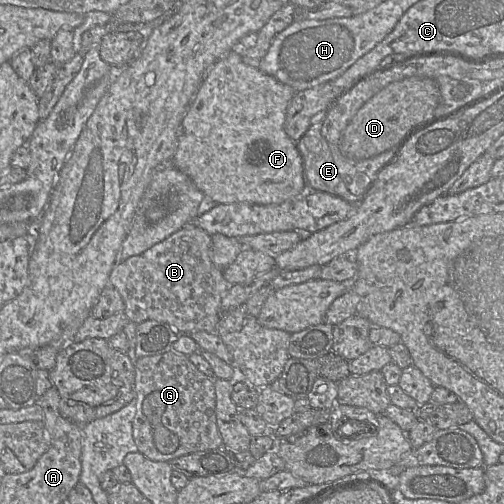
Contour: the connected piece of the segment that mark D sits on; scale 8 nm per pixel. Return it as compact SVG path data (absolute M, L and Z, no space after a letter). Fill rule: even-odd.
M411 77L389 84L362 106L345 128L339 142L341 153L363 160L398 147L414 128L433 118L439 102L440 90L434 79Z

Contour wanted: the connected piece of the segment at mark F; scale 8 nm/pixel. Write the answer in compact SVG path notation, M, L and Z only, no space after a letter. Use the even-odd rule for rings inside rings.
M240 45L219 59L200 85L182 120L178 147L170 162L216 204L280 204L307 189L303 159L284 129L287 107L297 92L258 67L244 63Z

